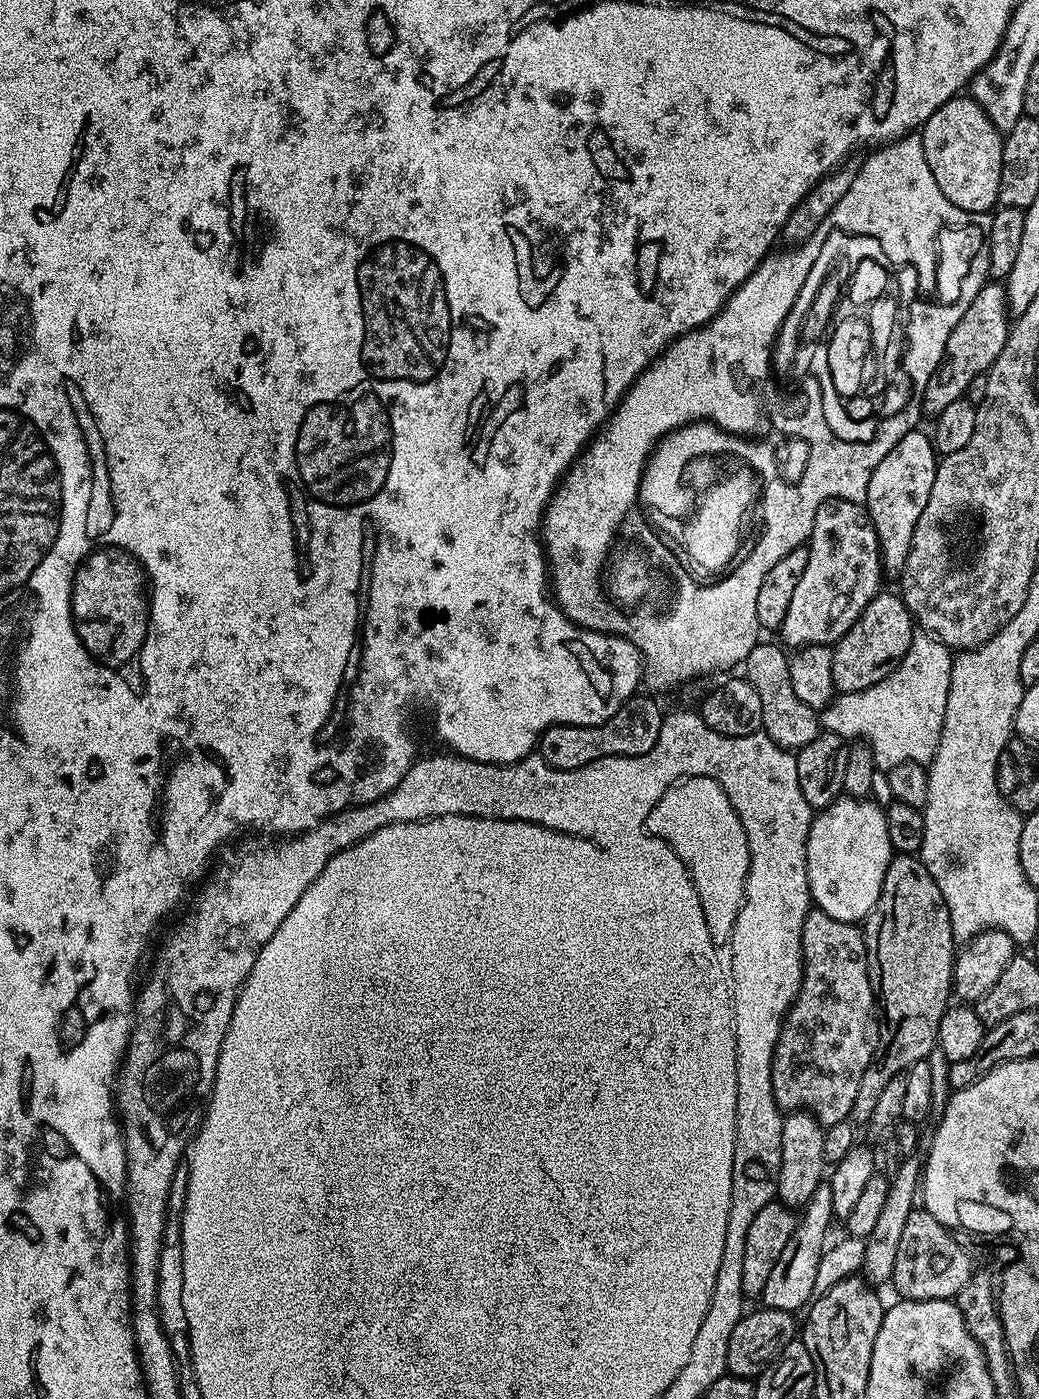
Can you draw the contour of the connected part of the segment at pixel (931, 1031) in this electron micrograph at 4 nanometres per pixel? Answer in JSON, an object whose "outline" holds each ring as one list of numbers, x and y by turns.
{"outline":[[912,854,893,855,880,901,862,931,878,1001,880,1046,872,1065,862,1074,858,1098,854,1098,851,1119,857,1125,871,1121,874,1106,890,1078,907,1073,919,1060,927,1060,937,1047,938,1022,950,1007,952,965,958,952,942,890,938,890,930,870]]}

